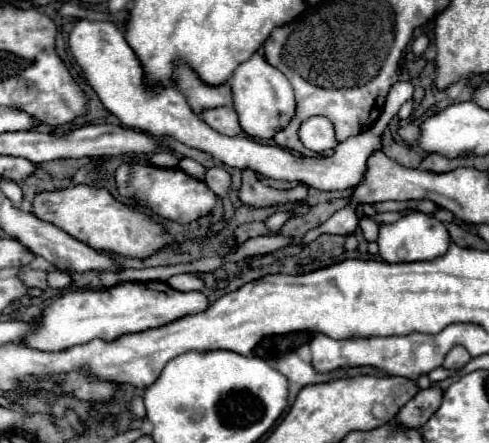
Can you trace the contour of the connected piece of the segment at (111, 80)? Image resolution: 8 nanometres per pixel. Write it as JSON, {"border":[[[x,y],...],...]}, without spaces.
{"border":[[[78,20],[70,32],[68,38],[70,52],[74,60],[80,64],[80,68],[86,74],[88,84],[94,88],[94,92],[100,96],[102,104],[116,114],[124,126],[148,132],[152,136],[170,136],[190,148],[208,152],[222,164],[230,168],[240,168],[240,170],[254,170],[256,174],[272,180],[296,180],[304,182],[312,188],[318,190],[346,190],[346,188],[356,188],[358,182],[364,176],[366,170],[366,160],[368,156],[380,148],[376,124],[358,134],[348,138],[346,142],[336,146],[336,152],[328,158],[304,158],[298,154],[292,154],[290,150],[284,150],[280,146],[272,144],[260,144],[254,142],[248,136],[224,136],[216,130],[212,130],[186,102],[186,96],[168,86],[144,86],[144,74],[142,66],[124,40],[122,30],[114,22],[90,22],[90,20]]]}

